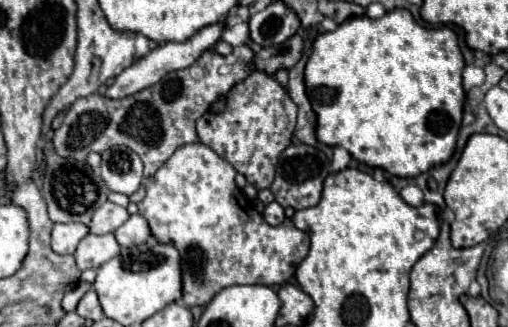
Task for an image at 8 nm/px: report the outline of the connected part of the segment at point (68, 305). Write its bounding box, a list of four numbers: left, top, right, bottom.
[62,283,92,311]

